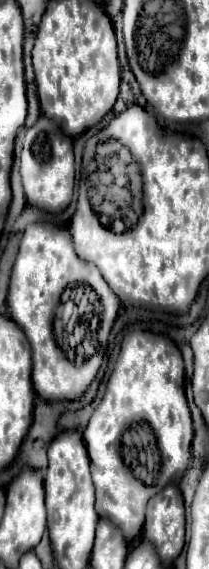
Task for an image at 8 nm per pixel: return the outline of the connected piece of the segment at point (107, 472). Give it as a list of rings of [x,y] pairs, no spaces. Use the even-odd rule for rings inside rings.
[[[141,329],[131,331],[123,337],[105,395],[93,411],[87,429],[83,431],[97,493],[97,515],[107,517],[115,525],[123,527],[127,541],[141,533],[147,501],[167,483],[177,483],[187,469],[191,457],[193,425],[183,383],[185,367],[177,345],[161,333]],[[123,431],[125,439],[121,457],[119,447]],[[123,459],[131,469],[123,463]]]

